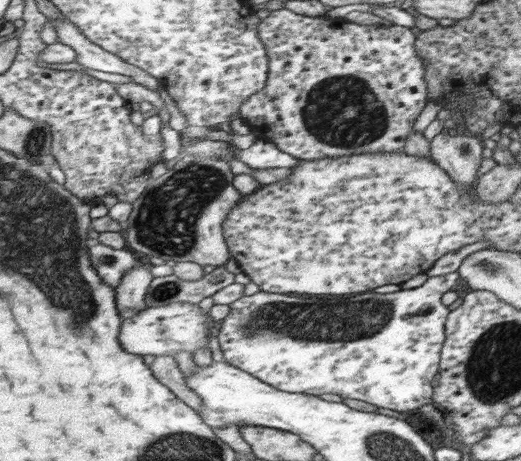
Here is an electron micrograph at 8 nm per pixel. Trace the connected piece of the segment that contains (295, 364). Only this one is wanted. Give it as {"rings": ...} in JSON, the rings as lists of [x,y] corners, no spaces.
{"rings":[[[417,287],[408,290],[398,290],[392,293],[363,293],[363,295],[347,295],[341,297],[339,301],[333,297],[289,297],[287,294],[259,291],[253,295],[244,295],[231,303],[229,315],[218,323],[216,336],[221,345],[221,352],[226,363],[234,367],[241,368],[264,383],[271,384],[281,391],[304,393],[320,396],[323,393],[333,393],[341,395],[342,398],[357,399],[369,403],[377,408],[389,409],[393,411],[403,411],[404,413],[413,413],[424,405],[431,404],[431,395],[433,395],[433,381],[439,368],[439,353],[443,341],[447,341],[447,325],[445,319],[449,315],[449,309],[443,305],[442,297],[444,293],[451,289],[417,289]]]}

